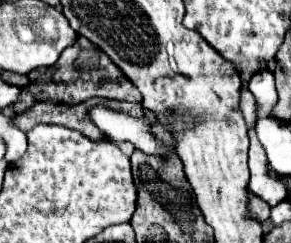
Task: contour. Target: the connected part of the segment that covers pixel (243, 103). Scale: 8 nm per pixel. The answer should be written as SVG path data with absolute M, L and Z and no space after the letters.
M248 87L242 89L242 95L240 95L240 109L242 109L242 113L244 113L244 119L246 119L248 129L252 129L252 127L256 125L258 117L256 117L256 101L254 101L254 95L250 93Z

